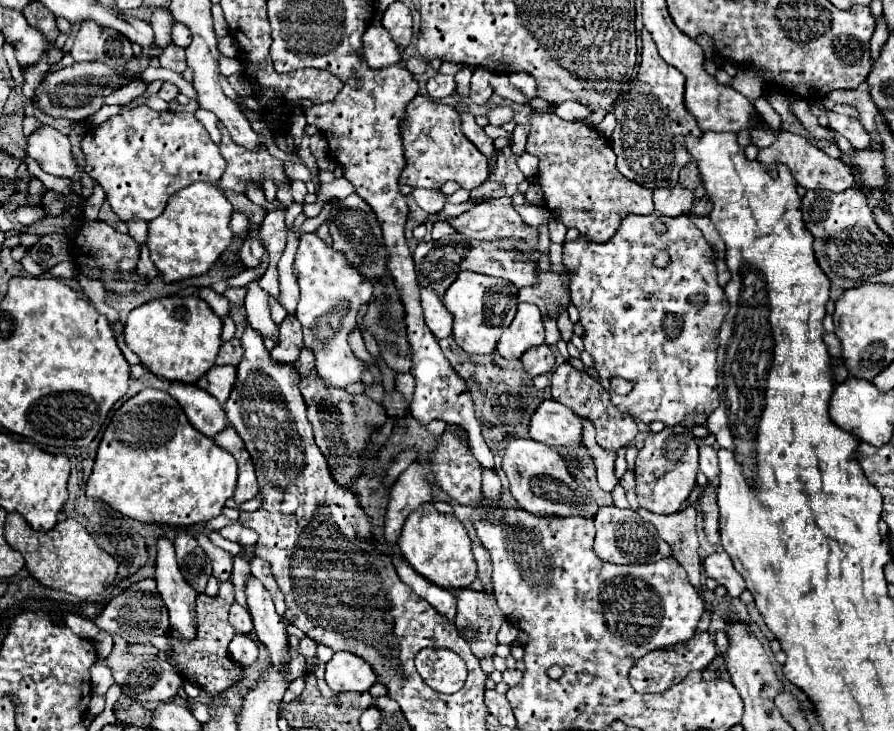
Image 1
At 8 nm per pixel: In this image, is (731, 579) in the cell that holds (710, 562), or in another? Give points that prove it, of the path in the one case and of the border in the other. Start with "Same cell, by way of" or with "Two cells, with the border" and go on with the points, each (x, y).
Same cell, by way of (726, 564)

